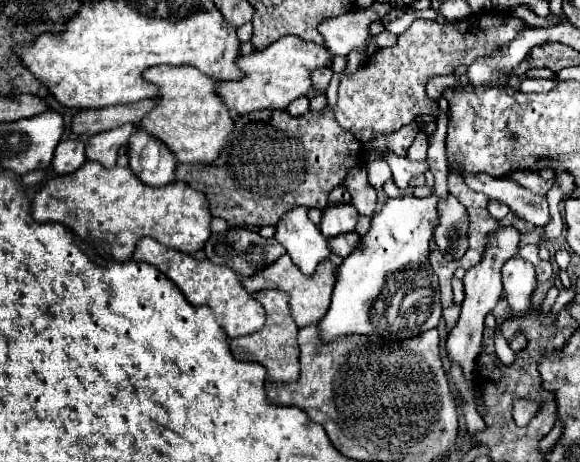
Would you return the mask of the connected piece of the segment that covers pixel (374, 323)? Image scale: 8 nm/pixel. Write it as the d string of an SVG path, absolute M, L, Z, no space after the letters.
M441 96L438 101L442 115L437 119L436 131L432 137L428 137L428 165L434 175L434 195L426 199L418 199L414 195L408 197L394 197L388 199L380 213L372 217L372 227L366 235L362 235L360 245L348 259L342 261L342 265L336 269L336 285L332 293L332 303L328 313L318 323L318 333L324 343L334 343L338 339L344 339L348 335L370 335L370 337L384 337L384 339L408 339L416 337L420 333L430 331L440 323L442 317L442 305L440 305L440 291L438 291L438 277L430 267L428 253L430 253L430 237L436 227L436 203L440 197L448 195L446 177L450 173L446 163L445 141L448 119L446 109L448 102Z

